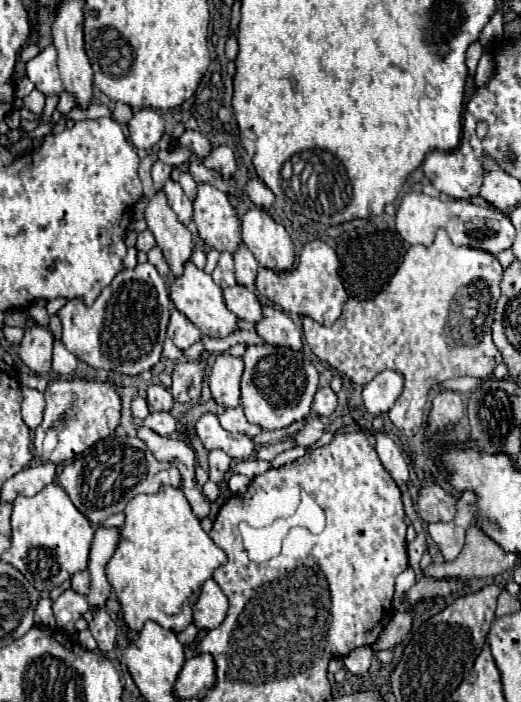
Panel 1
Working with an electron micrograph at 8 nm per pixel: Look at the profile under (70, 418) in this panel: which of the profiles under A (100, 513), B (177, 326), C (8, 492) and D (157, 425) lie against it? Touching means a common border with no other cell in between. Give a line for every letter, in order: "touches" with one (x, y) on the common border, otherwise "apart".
A: touches (90, 447)
B: apart
C: touches (49, 461)
D: apart

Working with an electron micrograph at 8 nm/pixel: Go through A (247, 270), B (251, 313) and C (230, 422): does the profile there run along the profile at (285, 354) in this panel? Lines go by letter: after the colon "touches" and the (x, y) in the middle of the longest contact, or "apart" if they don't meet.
A: apart
B: apart
C: touches (248, 420)

